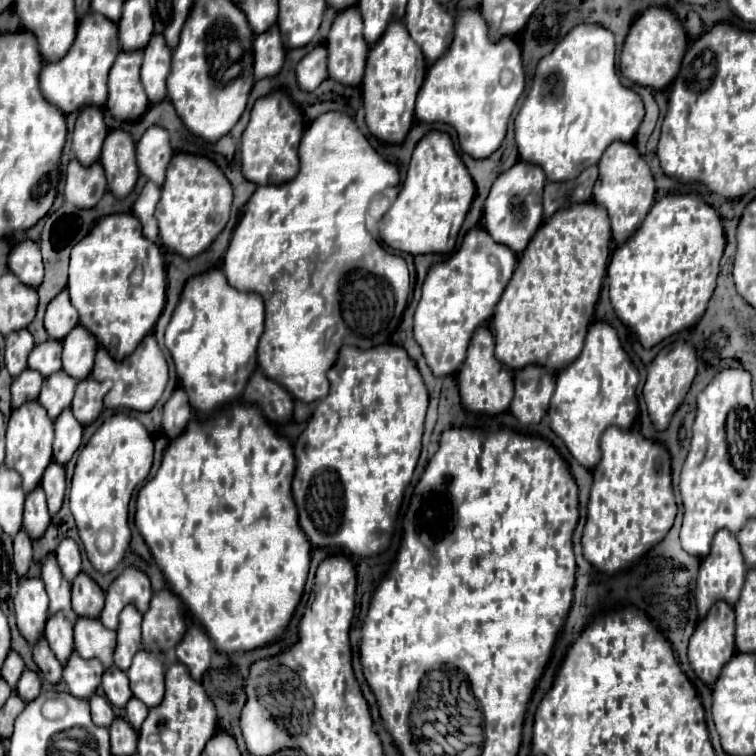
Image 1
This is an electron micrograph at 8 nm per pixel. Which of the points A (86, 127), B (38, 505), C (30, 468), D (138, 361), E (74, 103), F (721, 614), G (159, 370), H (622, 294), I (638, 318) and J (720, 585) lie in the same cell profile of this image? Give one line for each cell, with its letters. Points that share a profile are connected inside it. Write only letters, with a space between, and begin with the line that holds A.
A
B
C
D G
E
F
H I
J

